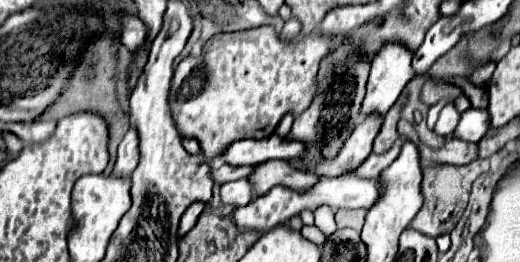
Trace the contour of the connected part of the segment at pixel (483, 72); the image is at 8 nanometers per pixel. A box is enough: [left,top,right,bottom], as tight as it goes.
[471,61,495,87]

